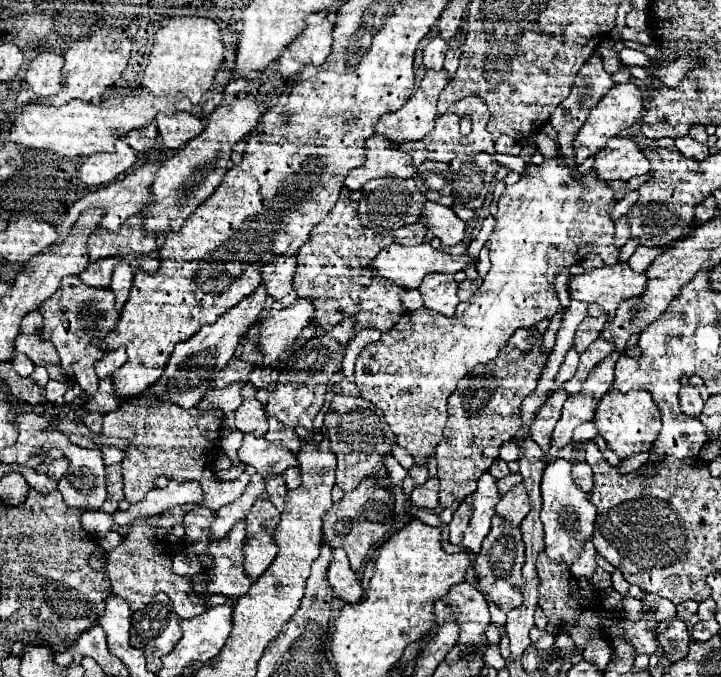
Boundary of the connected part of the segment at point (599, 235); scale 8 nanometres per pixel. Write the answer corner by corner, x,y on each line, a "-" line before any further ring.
565,158
545,160
541,166
533,166
533,164
531,164
531,166
527,168
527,174
521,176
521,180
519,180
517,184
507,186
505,192
503,192
503,196
501,196
501,200
499,200
499,210
497,210
497,214
495,214
497,224
495,224
493,234
491,234
489,240
487,240
487,250
489,250
489,258
491,258
491,270
489,270
489,274
485,276
485,280
483,280
483,284
479,286
479,290
471,296
471,300
469,300
469,302
461,302
461,304
457,306
457,312
455,312
451,318
447,318
447,316
443,316
443,314
437,314
437,312
433,312
433,310
429,310
429,308
425,308
425,306
419,308
419,310
415,310
415,312
405,312
405,314
401,316
401,320
397,322
395,328
391,328
389,332
385,332
379,342
369,344
369,346
359,354
357,364
355,364
355,384
359,386
361,396
363,396
365,400
373,402
373,404
383,412
383,416
385,416
385,420
387,420
391,432
395,434
395,442
397,442
401,448
405,448
405,450
415,458
417,464
427,462
431,450
439,444
439,440
441,440
441,436
443,436
443,428
445,428
445,422
447,422
447,398
449,398
451,392
455,390
457,382
459,382
461,378
465,378
477,364
483,364
483,362
493,360
493,358
499,354
499,350
507,344
507,340
515,334
515,330
527,328
527,326
535,326
539,320
551,320
551,318
561,310
561,302
559,302
559,298
557,298
557,294
555,294
555,288
553,288
557,272
559,272
561,268
565,268
565,266
573,266
575,262
581,262
581,260
583,260
587,254
591,254
591,252
593,252
593,254
599,254
605,264
615,264
615,262
617,262
619,248
613,244
613,220
609,218
611,208
615,206
613,194
615,194
615,190
611,190
609,184
605,184
605,182
595,182
595,178
591,178
591,172
589,172
587,176
583,176
583,184
581,184
577,178
573,178
573,176
571,176
571,170
569,170
567,164
565,164

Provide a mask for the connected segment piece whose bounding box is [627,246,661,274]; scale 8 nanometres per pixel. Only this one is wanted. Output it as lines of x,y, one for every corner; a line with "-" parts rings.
639,246
635,252
633,252
633,256
629,258
629,268
633,270
633,272
639,272
639,274
643,274
645,270
647,270
647,266
651,266
651,262
653,262
653,258
657,258
661,254
661,250
647,250
647,248
643,248
643,246

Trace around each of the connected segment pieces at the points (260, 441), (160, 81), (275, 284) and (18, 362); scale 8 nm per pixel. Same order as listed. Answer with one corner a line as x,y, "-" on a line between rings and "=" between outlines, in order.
245,436
243,446
239,448
239,460
253,466
263,478
283,474
287,468
297,466
297,458
291,450
281,444
271,444
265,438
=
173,18
161,30
157,30
149,64
145,68
145,88
153,96
183,94
193,104
199,104
201,96
211,90
217,70
223,66
223,42
219,26
207,18
=
283,256
275,258
271,266
263,266
263,286
267,290
267,296
281,302
281,306
289,306
295,302
293,292
293,274
295,274
295,256
=
15,354
15,358
13,358
11,364
13,364
13,368
15,368
15,372
19,376
31,376
31,372
35,368
35,364
27,356
23,356
23,354

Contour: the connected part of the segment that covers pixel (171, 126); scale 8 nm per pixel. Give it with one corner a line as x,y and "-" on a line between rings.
175,112
171,116
157,114
157,132
161,134
161,140
167,148
181,148
189,140
193,140
197,134
203,132
203,122
187,112

